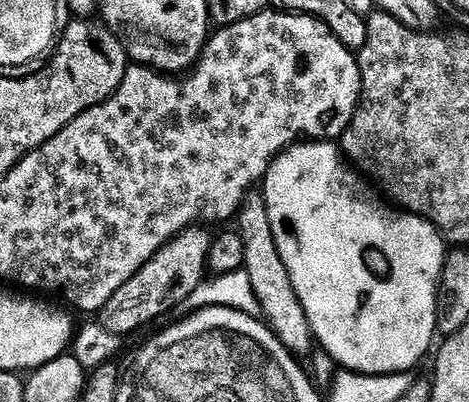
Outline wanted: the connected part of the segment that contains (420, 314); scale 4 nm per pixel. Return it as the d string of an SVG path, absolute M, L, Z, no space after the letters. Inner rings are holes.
M306 140L301 144L291 146L267 172L264 179L265 186L264 197L268 208L268 220L272 224L272 236L276 236L276 248L280 248L280 256L292 276L296 296L300 296L300 304L308 316L311 328L314 330L317 345L323 346L339 362L339 367L352 370L355 374L401 374L413 371L415 369L413 366L429 352L430 345L433 344L434 338L436 339L438 291L442 272L446 269L448 255L446 239L426 219L419 218L416 214L405 213L383 201L379 191L357 169L347 165L339 147L330 140Z

